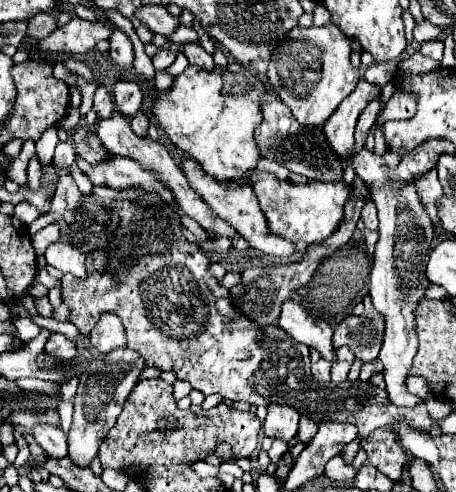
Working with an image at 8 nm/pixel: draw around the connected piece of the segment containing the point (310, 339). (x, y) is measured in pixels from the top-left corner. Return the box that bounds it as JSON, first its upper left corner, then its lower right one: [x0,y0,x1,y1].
[277,301,335,361]

